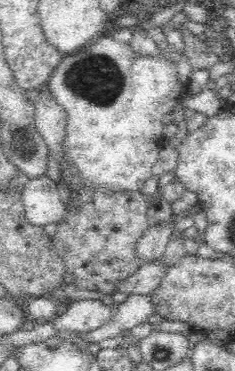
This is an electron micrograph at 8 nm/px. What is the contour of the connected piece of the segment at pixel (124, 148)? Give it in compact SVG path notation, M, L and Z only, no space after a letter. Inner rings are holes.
M106 33L79 52L64 55L46 85L67 115L63 141L67 161L78 168L82 183L88 188L110 192L142 189L152 176L160 148L166 142L162 134L162 117L184 101L188 91L187 82L178 80L176 63L170 62L162 53L140 55L129 44Z

